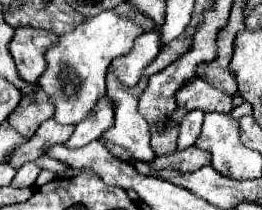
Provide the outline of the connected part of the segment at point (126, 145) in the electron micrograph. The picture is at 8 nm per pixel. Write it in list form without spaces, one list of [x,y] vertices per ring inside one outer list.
[[[108,74],[108,96],[116,104],[116,124],[104,132],[104,140],[130,152],[132,160],[150,162],[154,152],[150,148],[150,126],[138,114],[138,98],[132,96],[126,86],[118,84],[116,76]]]

